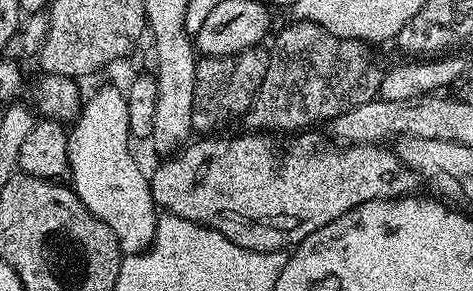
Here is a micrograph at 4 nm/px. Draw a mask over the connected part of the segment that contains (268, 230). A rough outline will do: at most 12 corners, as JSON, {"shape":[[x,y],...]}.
{"shape":[[199,137],[156,206],[286,252],[421,187],[383,145]]}

